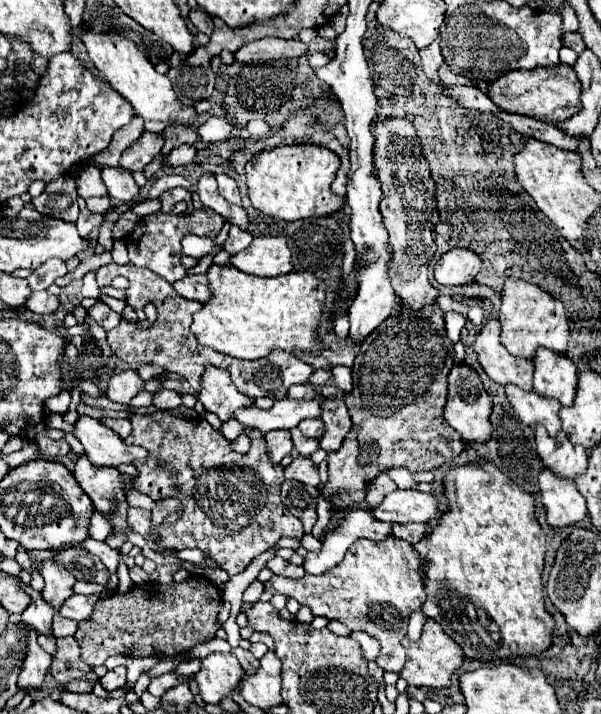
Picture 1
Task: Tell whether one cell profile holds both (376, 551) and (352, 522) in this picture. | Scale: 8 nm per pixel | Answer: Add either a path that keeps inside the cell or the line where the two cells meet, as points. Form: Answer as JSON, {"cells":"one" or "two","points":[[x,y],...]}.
{"cells":"two","points":[[323,573],[339,564],[344,559],[350,546],[354,545],[354,542],[361,539],[379,542],[391,535]]}

